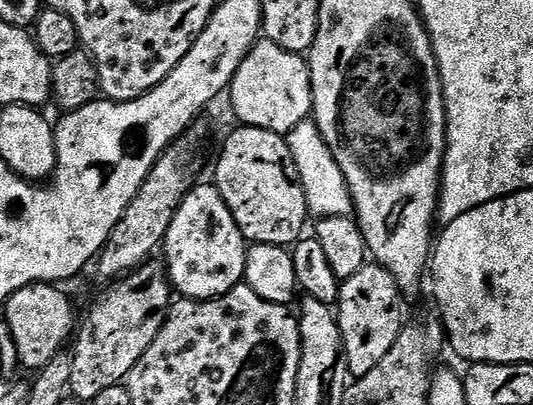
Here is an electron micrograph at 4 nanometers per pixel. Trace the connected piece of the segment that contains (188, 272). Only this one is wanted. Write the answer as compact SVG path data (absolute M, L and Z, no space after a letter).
M198 183L189 193L183 198L180 206L177 208L177 213L174 215L173 221L170 222L170 228L166 232L166 236L163 241L163 251L165 250L165 256L163 255L163 263L165 270L169 274L169 282L174 293L180 294L187 300L214 300L216 296L222 296L237 287L242 283L245 278L245 253L247 251L247 241L244 234L239 230L239 226L235 222L235 218L231 214L231 210L227 210L227 202L223 202L223 198L219 194L219 190L212 184Z

